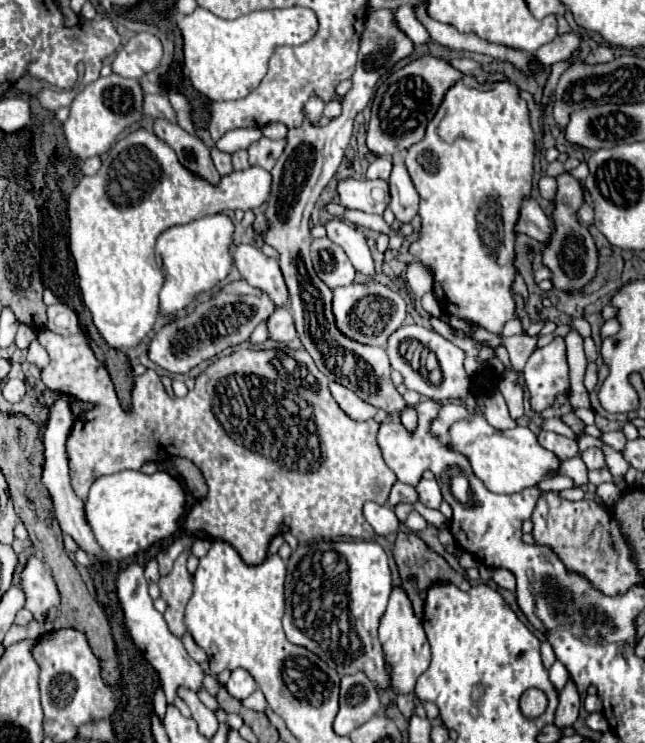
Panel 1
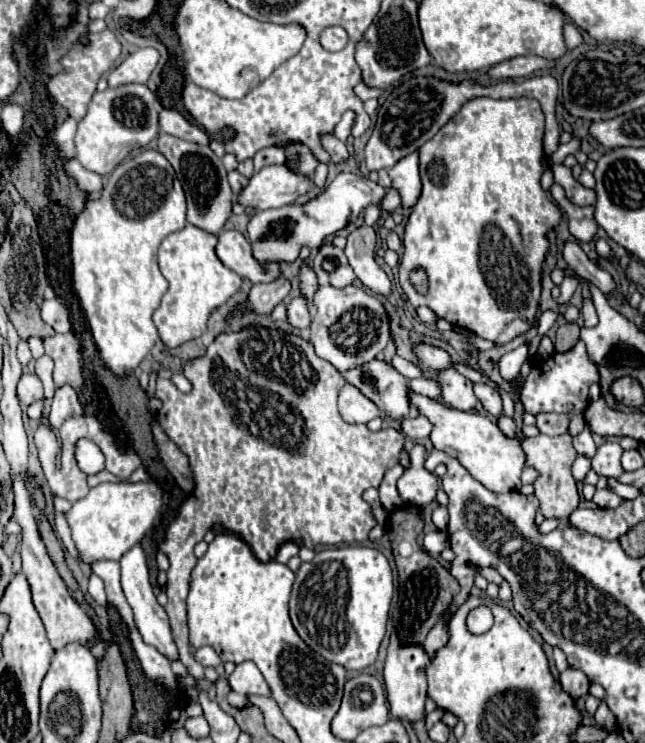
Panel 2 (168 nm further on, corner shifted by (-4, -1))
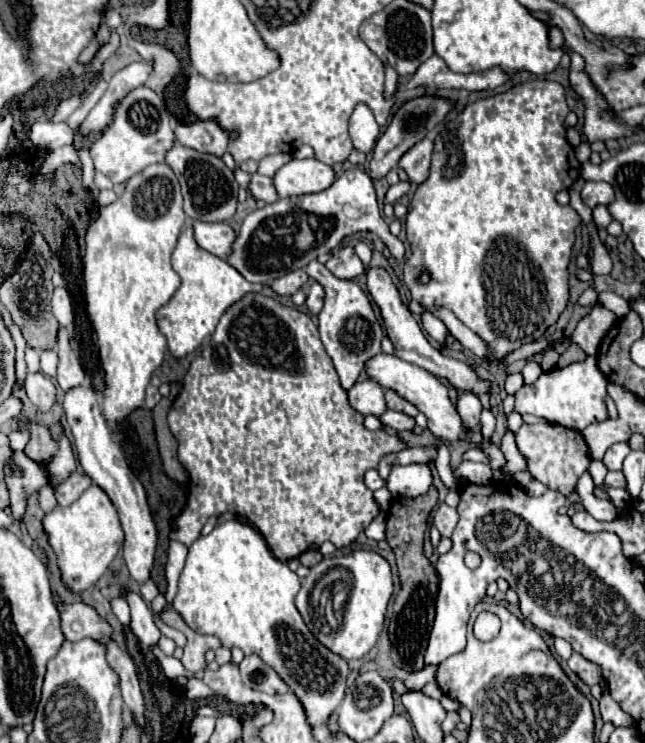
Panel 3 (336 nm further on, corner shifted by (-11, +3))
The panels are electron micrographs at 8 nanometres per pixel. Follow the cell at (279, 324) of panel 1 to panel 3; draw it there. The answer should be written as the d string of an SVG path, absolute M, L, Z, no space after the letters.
M313 284L311 288L309 288L309 292L307 292L307 308L309 308L309 312L313 314L313 316L317 316L319 312L321 312L321 308L323 308L323 296L325 296L325 292L323 292L323 286L321 284Z

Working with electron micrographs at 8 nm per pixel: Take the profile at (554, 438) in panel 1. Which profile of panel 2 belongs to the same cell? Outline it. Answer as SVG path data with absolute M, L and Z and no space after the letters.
M538 434L534 438L520 438L520 448L526 454L526 466L532 466L538 470L538 478L534 480L534 494L540 500L540 512L546 518L560 518L562 522L568 522L570 512L578 506L578 490L576 490L576 480L572 478L572 462L576 460L578 452L572 446L572 436L570 434L560 434L560 436L546 436Z

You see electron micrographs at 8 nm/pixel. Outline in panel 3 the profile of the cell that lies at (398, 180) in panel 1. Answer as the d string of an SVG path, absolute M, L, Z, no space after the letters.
M423 138L419 144L415 144L411 150L403 154L399 160L399 168L403 168L413 184L423 184L429 176L429 162L431 162L433 142Z

